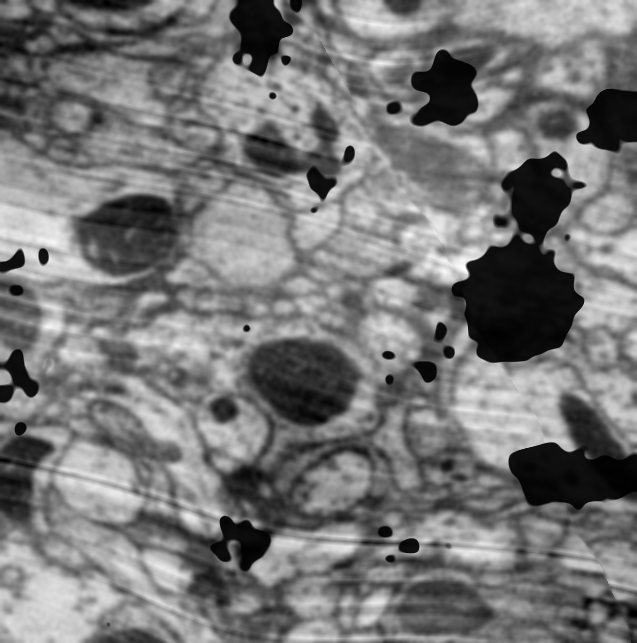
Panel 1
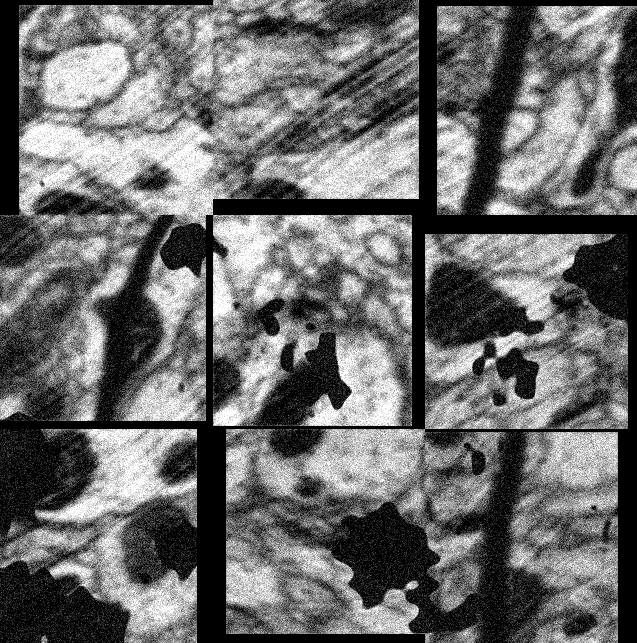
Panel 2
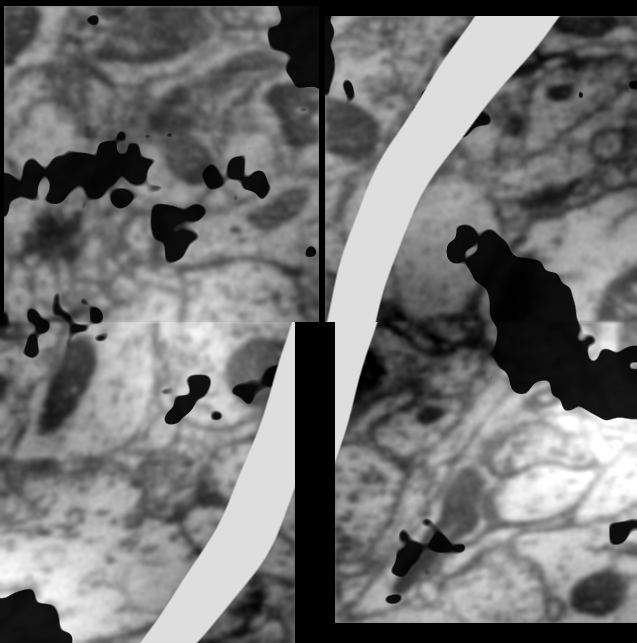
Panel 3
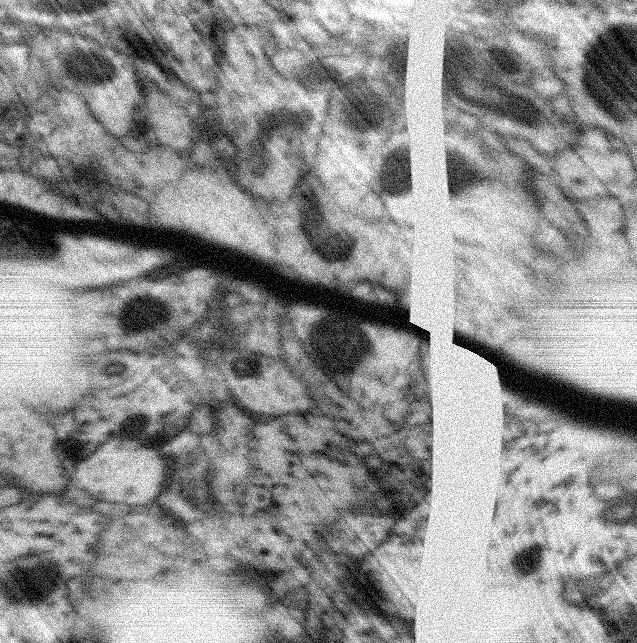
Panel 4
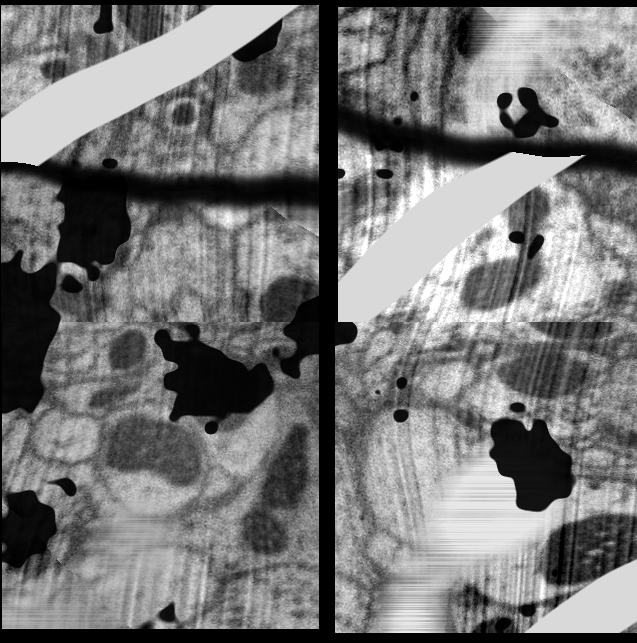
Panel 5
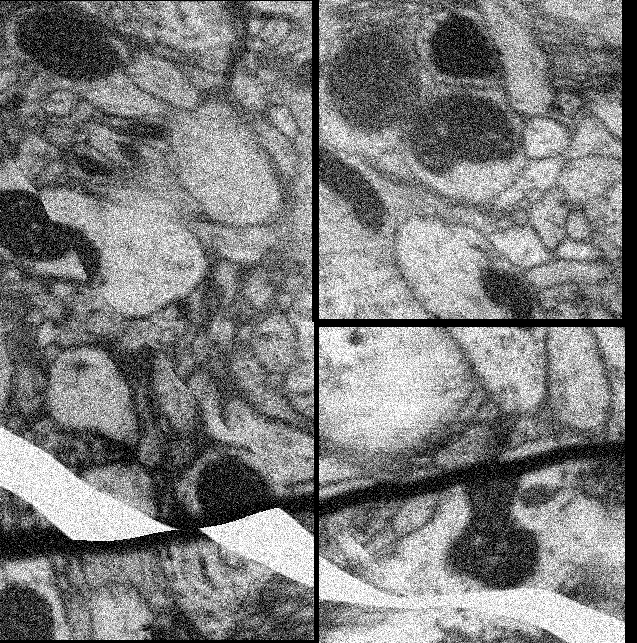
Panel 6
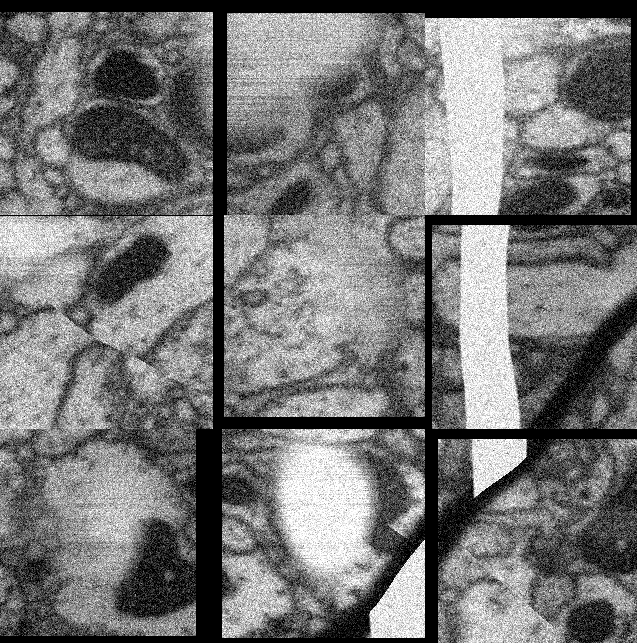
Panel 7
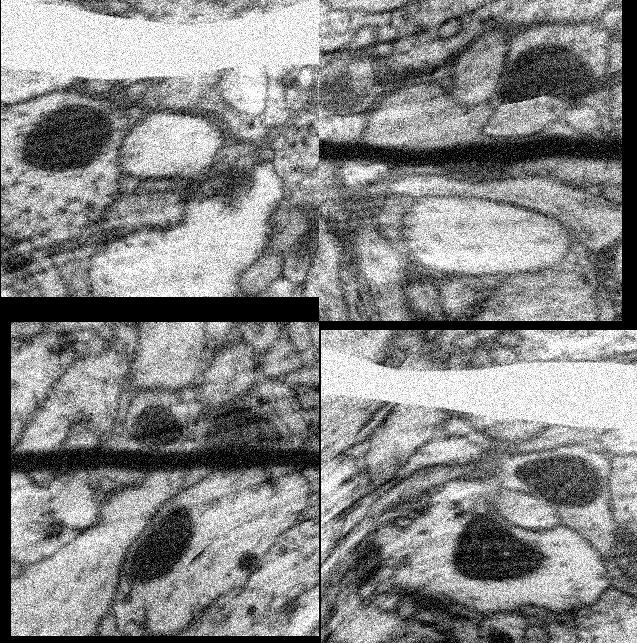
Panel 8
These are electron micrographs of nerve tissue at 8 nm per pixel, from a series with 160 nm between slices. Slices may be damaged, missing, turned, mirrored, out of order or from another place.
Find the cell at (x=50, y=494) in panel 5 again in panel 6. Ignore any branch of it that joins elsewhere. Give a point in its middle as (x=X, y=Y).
(x=582, y=179)

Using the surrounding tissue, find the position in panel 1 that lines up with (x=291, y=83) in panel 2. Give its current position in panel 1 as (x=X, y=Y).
(x=65, y=99)

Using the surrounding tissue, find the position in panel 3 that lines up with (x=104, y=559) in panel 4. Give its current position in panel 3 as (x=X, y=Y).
(x=535, y=579)

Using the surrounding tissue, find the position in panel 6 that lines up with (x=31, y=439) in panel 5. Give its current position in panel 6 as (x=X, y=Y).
(x=585, y=141)

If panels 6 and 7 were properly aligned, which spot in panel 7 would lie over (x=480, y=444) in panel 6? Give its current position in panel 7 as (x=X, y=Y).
(x=166, y=439)

